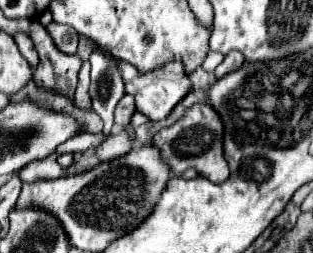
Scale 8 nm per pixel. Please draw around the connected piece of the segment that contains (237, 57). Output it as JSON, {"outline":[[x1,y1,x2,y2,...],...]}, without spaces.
{"outline":[[231,51,225,55,225,61,215,69,215,77,221,79,223,75,227,75,229,71,235,71,237,67,241,67,245,63,245,57,241,51]]}

